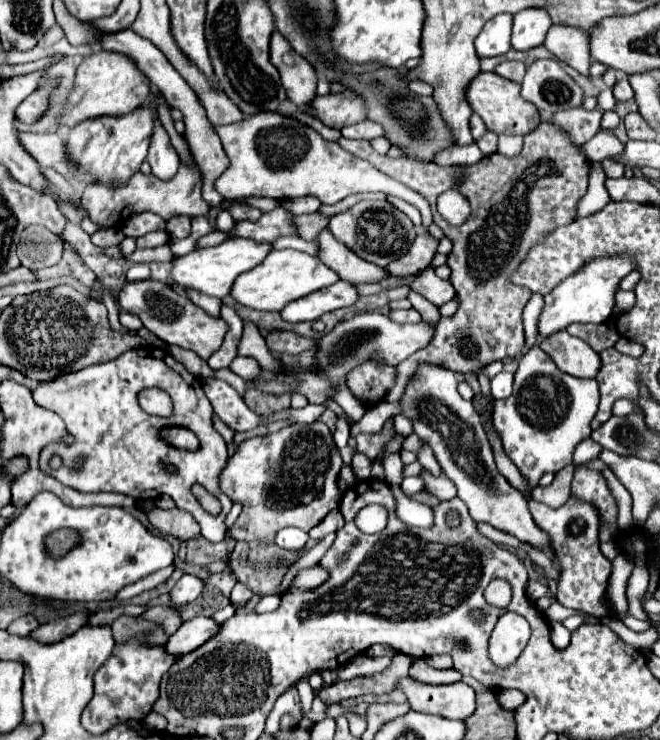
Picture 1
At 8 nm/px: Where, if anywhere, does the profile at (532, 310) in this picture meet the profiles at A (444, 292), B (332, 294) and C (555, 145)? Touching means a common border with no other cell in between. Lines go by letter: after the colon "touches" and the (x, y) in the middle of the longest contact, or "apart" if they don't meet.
A: apart
B: apart
C: touches (522, 322)

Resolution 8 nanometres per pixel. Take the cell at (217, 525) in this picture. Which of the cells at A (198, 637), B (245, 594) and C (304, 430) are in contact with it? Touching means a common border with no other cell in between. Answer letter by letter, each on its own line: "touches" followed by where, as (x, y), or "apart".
A: apart
B: apart
C: touches (220, 484)

